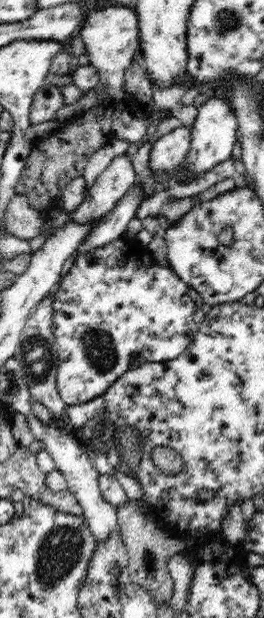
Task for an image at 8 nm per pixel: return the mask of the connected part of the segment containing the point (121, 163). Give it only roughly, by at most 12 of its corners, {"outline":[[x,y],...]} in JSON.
{"outline":[[114,157],[66,222],[99,221],[137,182],[131,160]]}

